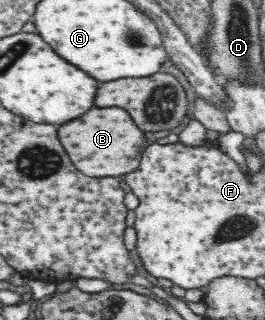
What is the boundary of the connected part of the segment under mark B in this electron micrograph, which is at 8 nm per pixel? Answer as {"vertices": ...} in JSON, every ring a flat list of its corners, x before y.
{"vertices":[[120,107,90,109,84,117,68,121,68,125,60,125,58,137,76,169,86,177,94,178,122,177,124,173,136,169,145,148,144,141,150,140,144,137,144,133,132,123,130,115]]}

